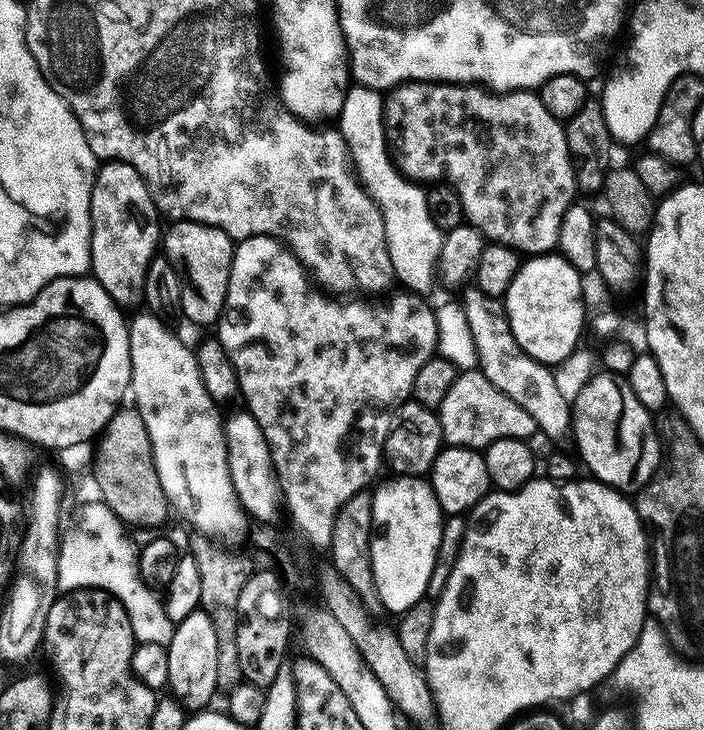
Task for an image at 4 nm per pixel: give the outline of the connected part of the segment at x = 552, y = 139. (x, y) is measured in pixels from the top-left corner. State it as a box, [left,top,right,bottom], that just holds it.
[383,82,578,254]

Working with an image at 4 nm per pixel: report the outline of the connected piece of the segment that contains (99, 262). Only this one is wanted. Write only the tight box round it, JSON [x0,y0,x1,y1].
[90,162,162,310]

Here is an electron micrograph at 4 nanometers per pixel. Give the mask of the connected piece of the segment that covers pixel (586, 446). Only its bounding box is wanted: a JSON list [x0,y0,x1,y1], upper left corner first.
[571,370,662,490]

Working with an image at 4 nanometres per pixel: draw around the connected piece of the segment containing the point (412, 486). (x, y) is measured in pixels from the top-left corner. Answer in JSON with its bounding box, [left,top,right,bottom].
[368,474,446,614]

